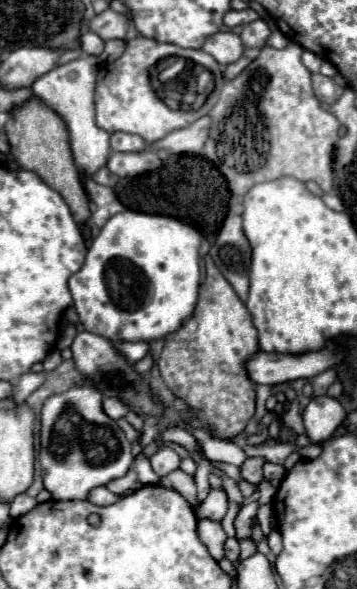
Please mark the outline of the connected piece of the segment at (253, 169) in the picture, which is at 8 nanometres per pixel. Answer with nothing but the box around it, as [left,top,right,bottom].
[203,42,341,196]

